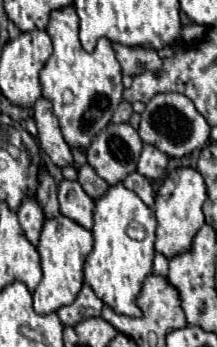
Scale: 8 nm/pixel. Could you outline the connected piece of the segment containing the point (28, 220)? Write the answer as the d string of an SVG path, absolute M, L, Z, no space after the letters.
M27 197L19 211L17 211L17 217L19 217L19 223L21 223L21 229L25 233L25 237L37 245L39 243L39 233L41 233L41 227L43 227L43 211L39 207L39 203L31 197Z

